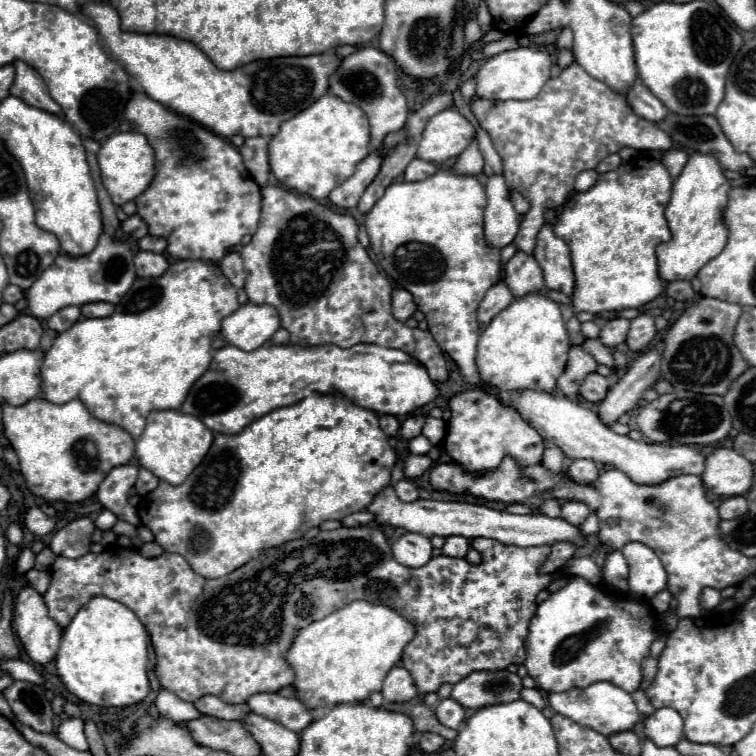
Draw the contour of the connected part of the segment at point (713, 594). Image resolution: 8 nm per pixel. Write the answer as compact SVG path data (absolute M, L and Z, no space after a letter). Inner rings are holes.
M710 587L704 589L702 595L700 595L700 607L702 607L704 611L714 611L714 609L720 605L720 601L722 601L720 591L710 589Z

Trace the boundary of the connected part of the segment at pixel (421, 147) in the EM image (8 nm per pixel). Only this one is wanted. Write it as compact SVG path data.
M454 107L436 113L424 127L418 143L418 157L432 163L444 163L458 157L476 137L474 125Z

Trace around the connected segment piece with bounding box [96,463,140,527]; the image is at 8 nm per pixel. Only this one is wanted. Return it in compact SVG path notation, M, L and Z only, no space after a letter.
M120 465L114 467L104 481L100 483L96 497L98 501L104 505L104 509L112 511L118 519L124 519L132 525L140 525L140 517L136 513L136 507L132 507L128 503L128 491L130 487L134 487L138 479L138 467L136 465Z

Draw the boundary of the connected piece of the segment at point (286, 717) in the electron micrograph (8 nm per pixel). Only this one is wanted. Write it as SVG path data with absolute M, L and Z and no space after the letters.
M256 693L248 701L252 713L282 723L286 729L300 733L312 723L312 709L296 697L282 697L278 693Z

